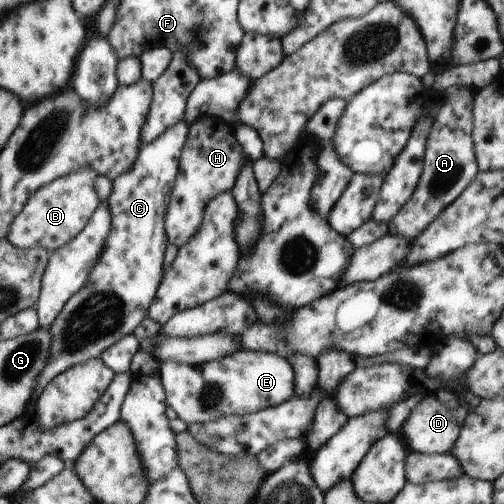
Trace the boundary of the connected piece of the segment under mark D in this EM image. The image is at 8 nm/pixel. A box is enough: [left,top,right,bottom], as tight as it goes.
[401,391,468,455]

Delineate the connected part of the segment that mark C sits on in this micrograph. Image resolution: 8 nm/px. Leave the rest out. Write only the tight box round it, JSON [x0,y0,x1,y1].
[24,118,189,415]

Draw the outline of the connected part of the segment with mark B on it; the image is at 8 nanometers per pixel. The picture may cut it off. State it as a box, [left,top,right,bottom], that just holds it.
[8,168,100,251]

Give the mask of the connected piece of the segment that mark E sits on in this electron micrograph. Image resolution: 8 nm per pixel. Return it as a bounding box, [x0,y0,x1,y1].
[159,350,295,425]

